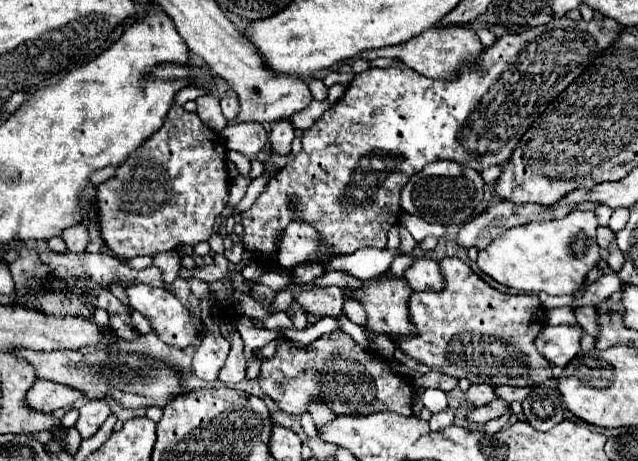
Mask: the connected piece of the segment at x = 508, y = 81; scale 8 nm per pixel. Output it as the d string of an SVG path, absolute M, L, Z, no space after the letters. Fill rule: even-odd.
M602 16L590 22L558 18L522 34L504 34L492 46L484 48L478 56L480 62L474 62L472 68L462 66L454 80L432 80L404 64L398 68L370 68L356 74L344 98L330 106L312 128L304 130L302 152L280 170L296 172L296 188L290 184L290 178L276 174L260 198L242 212L244 248L250 250L258 262L274 260L278 236L296 218L314 226L320 238L332 244L336 254L350 254L366 246L384 248L388 230L400 220L400 190L416 172L436 160L456 160L478 172L492 164L506 164L516 142L534 118L546 110L546 106L574 82L574 76L586 70L606 46L612 46L620 30L622 26L618 22ZM292 194L296 194L298 202L288 202Z

